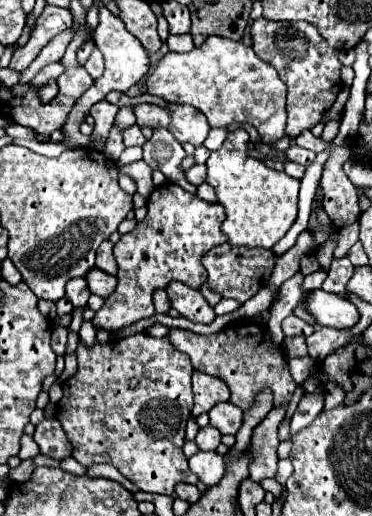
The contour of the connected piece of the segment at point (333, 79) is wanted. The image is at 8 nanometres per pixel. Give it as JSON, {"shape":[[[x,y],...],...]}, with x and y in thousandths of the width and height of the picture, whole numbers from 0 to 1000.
{"shape":[[[691,35],[675,47],[675,78],[685,105],[728,120],[772,163],[772,260],[793,267],[809,252],[841,248],[922,171],[906,97],[831,43],[728,43]]]}

